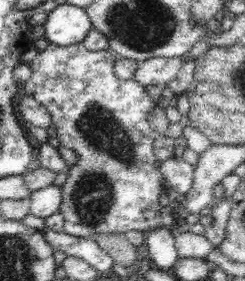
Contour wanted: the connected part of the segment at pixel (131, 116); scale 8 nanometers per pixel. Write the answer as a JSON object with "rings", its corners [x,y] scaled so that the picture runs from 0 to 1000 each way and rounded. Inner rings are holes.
{"rings":[[[298,153],[273,164],[233,164],[204,157],[184,178],[159,181],[147,203],[122,221],[131,249],[127,270],[98,288],[94,313],[102,335],[131,342],[159,370],[171,370],[208,409],[212,477],[220,477],[245,512],[269,520],[273,530],[298,534],[318,555],[318,573],[282,594],[269,648],[249,658],[249,726],[241,737],[245,758],[257,762],[261,801],[257,826],[314,840],[322,847],[371,847],[396,833],[510,833],[543,819],[608,822],[641,804],[661,801],[657,751],[649,730],[649,698],[673,673],[673,623],[661,619],[649,569],[633,552],[633,495],[645,488],[645,470],[616,459],[600,416],[608,399],[633,384],[637,363],[616,352],[600,331],[596,306],[567,299],[543,281],[494,281],[465,256],[465,228],[478,199],[453,178],[380,185],[359,174],[339,153]]]}

